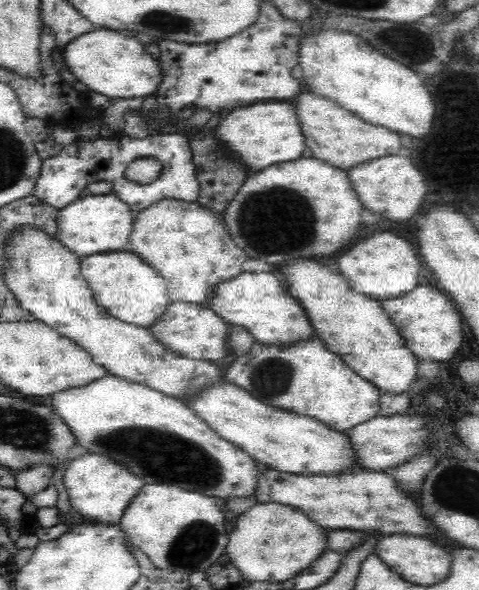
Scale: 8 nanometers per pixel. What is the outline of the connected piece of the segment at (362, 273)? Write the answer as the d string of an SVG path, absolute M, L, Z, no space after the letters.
M383 232L355 242L343 254L339 254L335 262L339 266L337 271L349 281L353 290L378 301L403 296L417 284L418 276L424 272L424 266L419 264L412 245L393 232Z

